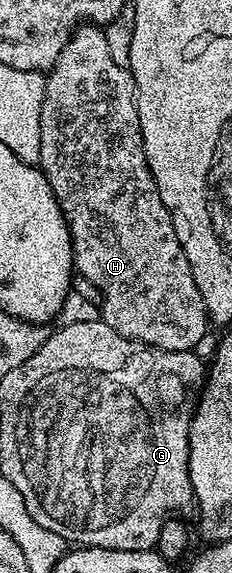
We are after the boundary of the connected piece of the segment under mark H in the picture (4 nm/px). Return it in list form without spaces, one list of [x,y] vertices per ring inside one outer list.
[[[81,25],[72,32],[72,37],[58,53],[58,61],[54,61],[52,70],[47,72],[44,80],[44,100],[42,101],[42,149],[40,150],[39,168],[44,172],[46,181],[58,201],[60,211],[68,223],[68,233],[72,238],[72,262],[77,276],[80,275],[92,287],[100,290],[98,306],[102,321],[127,339],[145,343],[167,351],[190,351],[199,348],[204,334],[210,328],[210,320],[206,313],[206,305],[202,305],[202,293],[198,293],[198,285],[194,285],[194,273],[190,273],[190,261],[186,261],[186,253],[182,253],[182,245],[178,241],[178,233],[174,229],[174,221],[170,213],[162,205],[162,197],[156,188],[154,177],[150,173],[150,165],[146,161],[146,153],[142,145],[142,133],[136,108],[136,86],[132,80],[132,72],[127,67],[118,65],[114,57],[110,57],[110,45],[107,34],[99,26]]]

